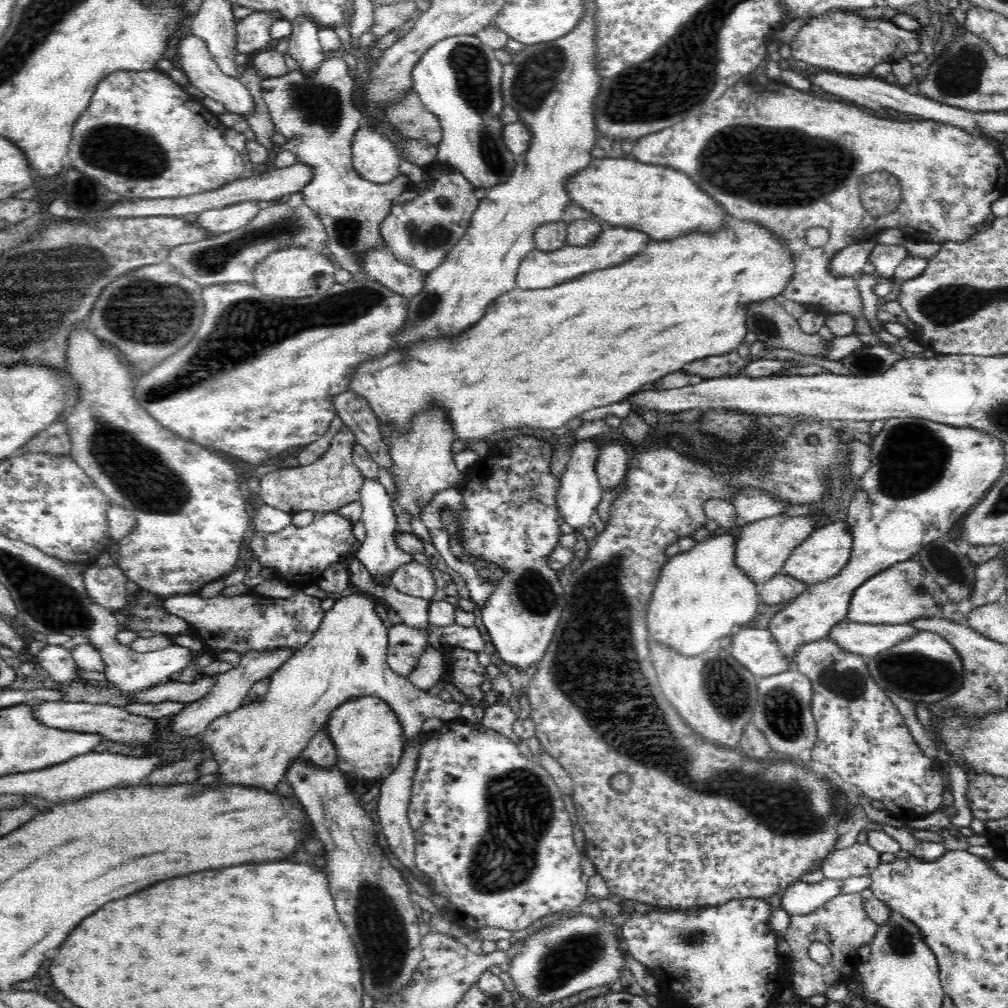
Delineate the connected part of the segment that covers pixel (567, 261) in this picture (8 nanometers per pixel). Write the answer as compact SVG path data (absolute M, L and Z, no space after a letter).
M604 226L603 231L586 246L566 245L553 251L542 251L534 249L524 256L517 270L515 286L522 290L532 290L532 288L550 288L556 286L558 282L564 282L580 274L592 272L592 270L602 270L614 264L620 264L628 260L630 256L636 256L649 243L649 236L639 230L626 228L624 226Z

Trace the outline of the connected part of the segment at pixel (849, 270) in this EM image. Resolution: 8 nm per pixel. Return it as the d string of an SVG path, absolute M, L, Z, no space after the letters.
M866 241L851 243L846 248L840 249L832 258L829 264L829 272L836 276L853 276L869 263L872 247L878 242Z

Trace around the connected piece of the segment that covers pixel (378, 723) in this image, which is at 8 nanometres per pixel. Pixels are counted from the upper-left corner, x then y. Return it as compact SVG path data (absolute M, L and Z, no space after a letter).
M357 697L343 702L330 713L325 730L337 750L336 765L350 780L361 778L373 783L376 780L385 779L394 772L394 768L398 766L402 752L404 752L404 731L398 717L390 705L378 697Z

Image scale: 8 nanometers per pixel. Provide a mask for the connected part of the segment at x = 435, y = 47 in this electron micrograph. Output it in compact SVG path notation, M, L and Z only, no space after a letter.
M471 34L449 36L434 43L414 65L411 74L413 88L420 100L440 119L443 138L437 146L437 161L458 169L474 188L488 190L491 186L504 182L514 172L519 160L519 156L506 149L502 136L504 124L497 118L497 114L505 107L501 95L502 75L503 65L496 59L494 49Z

